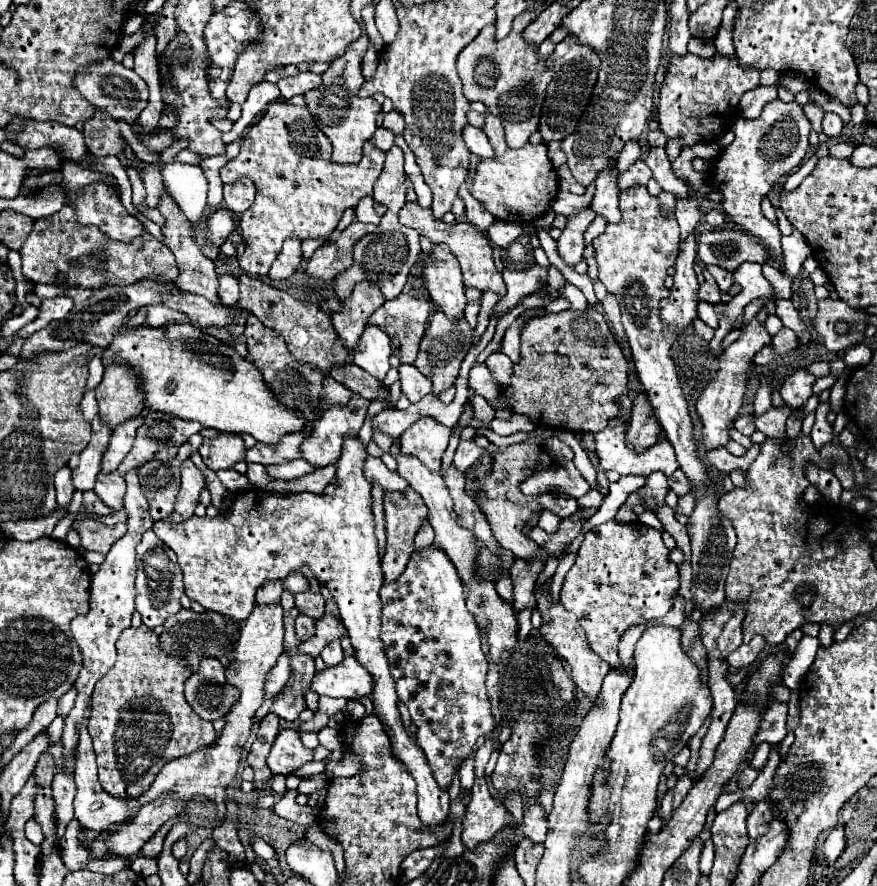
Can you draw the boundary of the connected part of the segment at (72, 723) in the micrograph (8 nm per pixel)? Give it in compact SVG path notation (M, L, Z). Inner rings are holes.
M130 470L130 474L124 476L128 490L124 496L124 510L130 514L128 518L128 532L110 548L110 552L106 554L104 564L100 566L100 570L92 576L92 598L90 598L90 610L86 616L78 616L72 620L72 634L74 640L78 642L82 654L84 654L84 664L82 670L78 674L76 680L76 690L78 690L78 698L74 704L74 710L66 716L66 728L64 728L64 758L66 756L76 756L76 746L78 746L78 728L84 722L84 712L86 712L86 704L92 696L94 684L114 666L116 660L116 648L114 642L118 640L120 632L126 630L130 626L132 620L132 612L134 612L134 598L136 598L136 588L134 588L134 576L136 576L136 546L142 540L142 534L146 530L150 530L154 526L154 518L150 518L148 512L148 502L146 496L140 488L138 482L138 470Z

